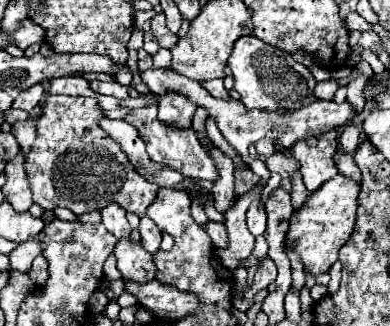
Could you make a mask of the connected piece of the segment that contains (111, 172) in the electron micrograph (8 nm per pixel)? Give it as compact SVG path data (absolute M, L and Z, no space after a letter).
M49 94L43 116L37 122L35 144L25 158L33 202L45 212L67 208L81 216L91 210L101 210L109 202L117 202L125 212L143 216L155 200L159 186L137 174L121 146L99 126L101 118L105 118L105 112L95 96L73 98Z

